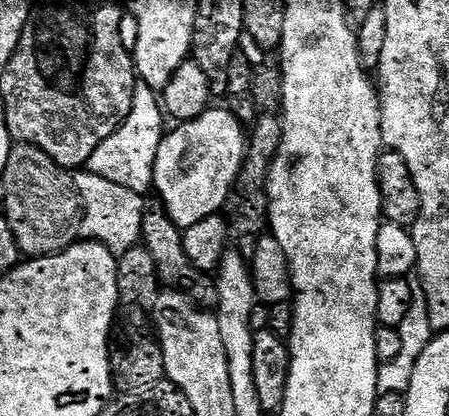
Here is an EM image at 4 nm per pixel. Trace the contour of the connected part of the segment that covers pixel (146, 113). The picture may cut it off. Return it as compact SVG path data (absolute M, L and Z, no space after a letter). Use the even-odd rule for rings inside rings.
M135 85L132 112L128 112L124 124L120 124L120 128L116 128L116 132L112 132L112 136L108 136L108 140L104 140L96 152L92 152L85 169L96 176L104 176L104 180L112 180L112 184L132 188L132 192L143 196L149 195L154 184L156 152L164 137L162 118L164 111L159 95L150 86Z

